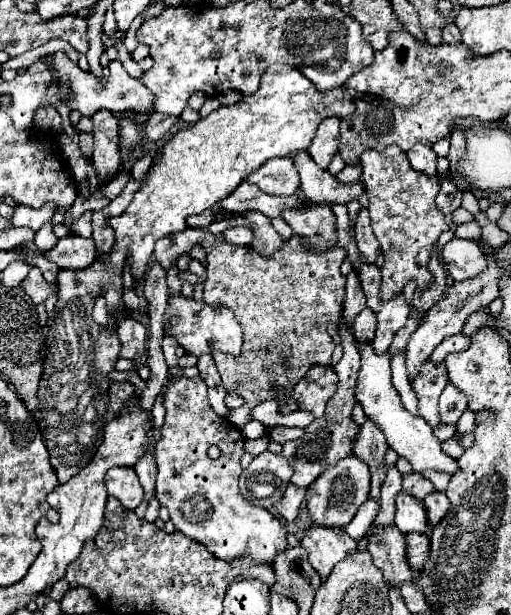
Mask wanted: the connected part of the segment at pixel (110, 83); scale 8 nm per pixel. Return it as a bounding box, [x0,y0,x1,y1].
[50,53,154,117]

